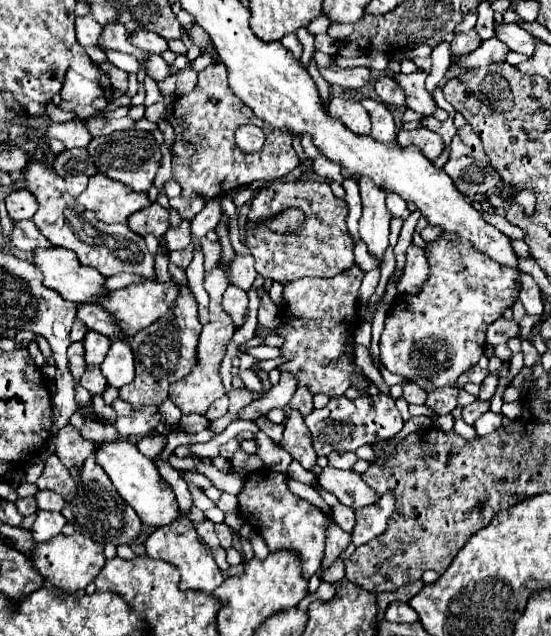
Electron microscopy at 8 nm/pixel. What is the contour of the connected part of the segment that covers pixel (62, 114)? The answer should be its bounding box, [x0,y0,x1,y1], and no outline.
[46,102,76,123]

